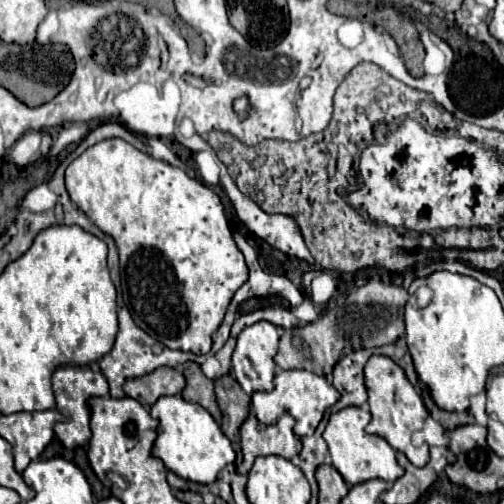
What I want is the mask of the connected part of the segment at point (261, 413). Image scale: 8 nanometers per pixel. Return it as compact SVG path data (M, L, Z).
M285 370L275 376L275 388L271 392L255 392L253 394L253 412L259 422L275 424L283 412L289 412L295 418L293 432L297 436L313 434L319 426L325 410L339 400L339 392L325 376L317 376L309 370Z

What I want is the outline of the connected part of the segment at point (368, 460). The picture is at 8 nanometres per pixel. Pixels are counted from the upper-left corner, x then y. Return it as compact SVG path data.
M349 406L343 408L335 414L331 414L325 430L323 430L323 438L329 446L331 458L333 458L333 466L339 470L339 474L345 478L347 484L361 484L363 480L371 480L371 478L381 478L387 482L395 482L399 476L403 476L403 468L397 464L395 458L395 450L389 446L389 442L381 436L369 434L365 428L371 422L371 412L357 408L357 406Z

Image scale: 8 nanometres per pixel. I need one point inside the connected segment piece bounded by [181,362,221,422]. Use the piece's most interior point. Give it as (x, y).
(199, 389)

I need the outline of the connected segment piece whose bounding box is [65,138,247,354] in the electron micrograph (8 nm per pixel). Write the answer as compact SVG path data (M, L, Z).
M109 138L103 140L91 148L87 148L79 158L75 158L71 162L71 166L65 172L65 184L67 184L67 192L71 196L71 200L109 236L115 238L117 250L119 250L119 258L121 258L121 290L123 290L123 300L125 306L129 308L135 324L139 324L139 328L143 328L149 336L153 336L155 340L159 340L161 344L165 344L167 348L173 350L183 350L183 352L193 352L193 354L207 354L211 350L211 336L213 332L219 328L219 324L223 322L225 310L233 298L233 294L237 292L239 286L245 284L247 280L247 264L243 262L243 254L239 252L237 244L233 238L230 223L225 215L224 206L219 200L219 196L215 192L211 192L205 184L201 184L195 178L189 178L185 170L175 168L167 162L155 160L149 154L143 154L141 150L137 150L135 146L131 146L129 142L121 140L121 138Z

